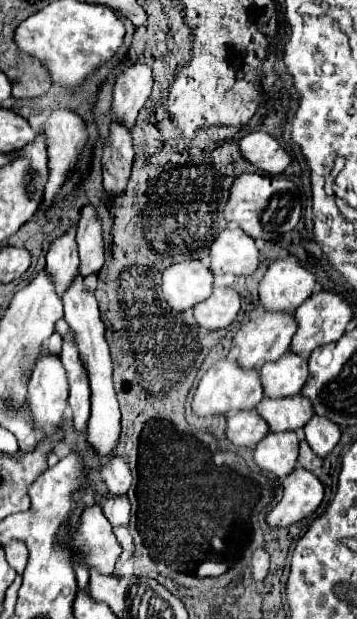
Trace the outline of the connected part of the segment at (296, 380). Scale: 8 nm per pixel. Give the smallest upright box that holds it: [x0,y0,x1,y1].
[259,352,309,398]

